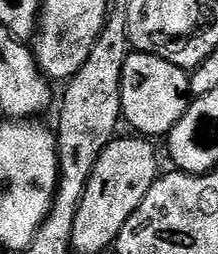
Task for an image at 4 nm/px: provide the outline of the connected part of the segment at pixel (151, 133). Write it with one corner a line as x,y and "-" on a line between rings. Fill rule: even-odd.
130,52
121,72
121,116
134,134
146,139
168,138
169,132
183,119
191,100
189,73
159,55

